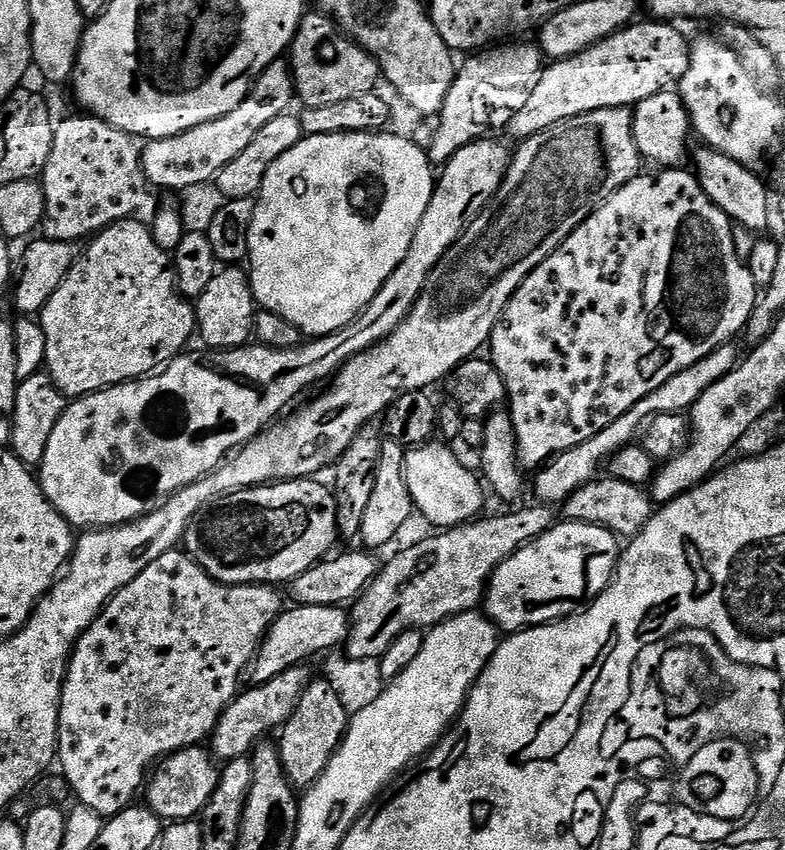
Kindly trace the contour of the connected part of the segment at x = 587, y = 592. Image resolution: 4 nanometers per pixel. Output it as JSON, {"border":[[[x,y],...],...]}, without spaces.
{"border":[[[573,520],[553,523],[547,532],[510,554],[488,579],[483,611],[504,634],[583,612],[612,584],[621,551],[621,541],[602,526]]]}

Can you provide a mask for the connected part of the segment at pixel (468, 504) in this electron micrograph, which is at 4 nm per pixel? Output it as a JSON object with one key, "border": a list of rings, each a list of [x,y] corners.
{"border":[[[427,442],[409,447],[404,453],[404,477],[406,490],[410,490],[415,511],[432,523],[433,529],[447,530],[470,524],[485,511],[486,488],[481,477],[456,461],[449,445],[444,442]]]}

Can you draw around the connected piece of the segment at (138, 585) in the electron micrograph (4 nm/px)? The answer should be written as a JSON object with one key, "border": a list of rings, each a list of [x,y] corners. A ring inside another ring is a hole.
{"border":[[[173,550],[162,554],[162,558],[157,558],[156,561],[150,562],[150,566],[146,566],[146,570],[142,570],[142,574],[138,574],[138,578],[134,578],[134,582],[130,582],[122,590],[118,590],[118,594],[114,594],[108,599],[108,604],[98,614],[98,618],[89,628],[84,629],[84,633],[76,639],[76,646],[72,649],[72,656],[68,660],[68,673],[64,675],[64,689],[62,690],[62,698],[60,699],[60,743],[58,745],[58,768],[65,780],[68,781],[68,786],[71,795],[79,801],[79,803],[86,805],[90,810],[94,810],[100,816],[111,818],[116,816],[122,810],[133,807],[136,795],[141,795],[142,789],[145,787],[146,781],[150,776],[150,769],[153,766],[159,765],[165,756],[170,756],[174,752],[181,752],[184,748],[191,748],[193,746],[200,746],[211,737],[213,730],[216,728],[217,722],[220,720],[220,715],[228,708],[228,705],[236,699],[238,693],[241,691],[242,683],[240,679],[245,679],[246,669],[251,665],[256,658],[256,652],[260,649],[260,643],[264,640],[264,635],[267,634],[272,623],[280,617],[280,613],[285,611],[286,604],[280,601],[280,596],[275,587],[267,584],[223,584],[214,578],[210,578],[210,574],[206,574],[206,570],[202,570],[202,566],[198,566],[198,562],[194,562],[192,557],[183,550]]]}

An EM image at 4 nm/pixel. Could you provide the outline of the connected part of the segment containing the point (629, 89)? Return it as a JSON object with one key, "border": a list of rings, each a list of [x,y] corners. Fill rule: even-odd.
{"border":[[[633,22],[628,27],[610,34],[605,40],[599,40],[594,46],[590,46],[578,54],[568,56],[565,60],[549,63],[549,68],[547,65],[541,71],[526,106],[522,106],[522,110],[518,110],[509,122],[506,129],[507,135],[517,136],[517,141],[523,142],[528,137],[538,134],[563,120],[569,120],[594,110],[606,110],[607,108],[631,109],[638,102],[679,85],[688,69],[689,37],[684,37],[676,29],[679,27],[672,22],[640,23]]]}

